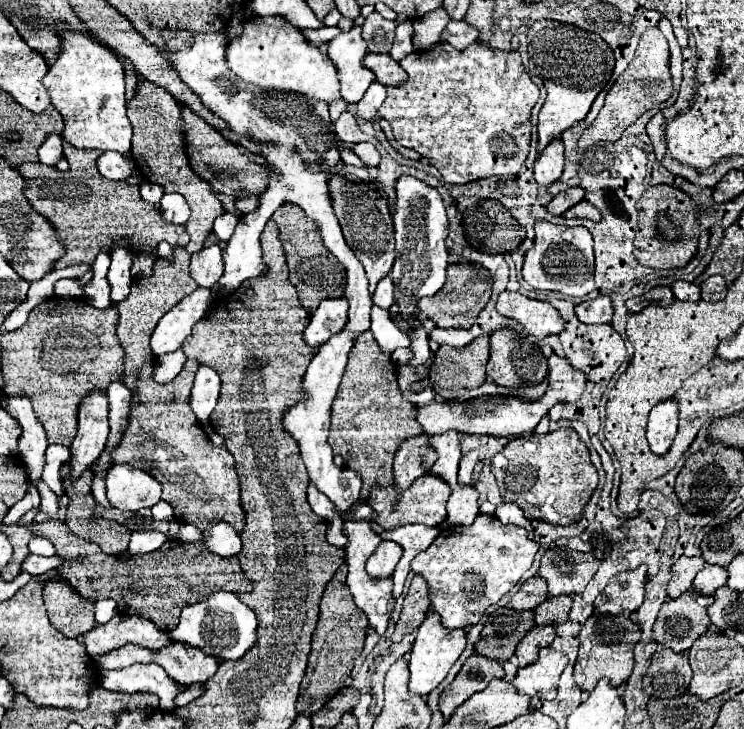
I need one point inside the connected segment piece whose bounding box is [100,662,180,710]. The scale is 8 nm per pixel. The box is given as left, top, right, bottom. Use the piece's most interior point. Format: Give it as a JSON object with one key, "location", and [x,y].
{"location":[150,677]}

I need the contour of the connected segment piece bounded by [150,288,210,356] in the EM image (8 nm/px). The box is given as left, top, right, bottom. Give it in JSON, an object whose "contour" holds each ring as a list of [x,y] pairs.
{"contour":[[[196,288],[158,322],[150,340],[154,356],[174,352],[190,336],[192,326],[204,318],[210,300],[208,288]]]}

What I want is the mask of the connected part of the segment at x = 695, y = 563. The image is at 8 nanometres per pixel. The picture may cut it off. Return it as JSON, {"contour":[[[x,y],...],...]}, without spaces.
{"contour":[[[680,556],[674,566],[672,566],[672,580],[668,582],[668,596],[676,598],[680,594],[684,594],[686,590],[692,588],[692,580],[696,578],[696,574],[704,568],[704,558],[702,556]]]}

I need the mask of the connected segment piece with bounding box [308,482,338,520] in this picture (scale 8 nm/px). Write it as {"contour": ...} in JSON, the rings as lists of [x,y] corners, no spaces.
{"contour":[[[310,482],[308,484],[308,504],[312,506],[312,510],[320,516],[320,518],[326,518],[326,520],[332,520],[336,514],[334,510],[334,504],[324,496],[320,494],[320,490],[316,490],[316,486]]]}

